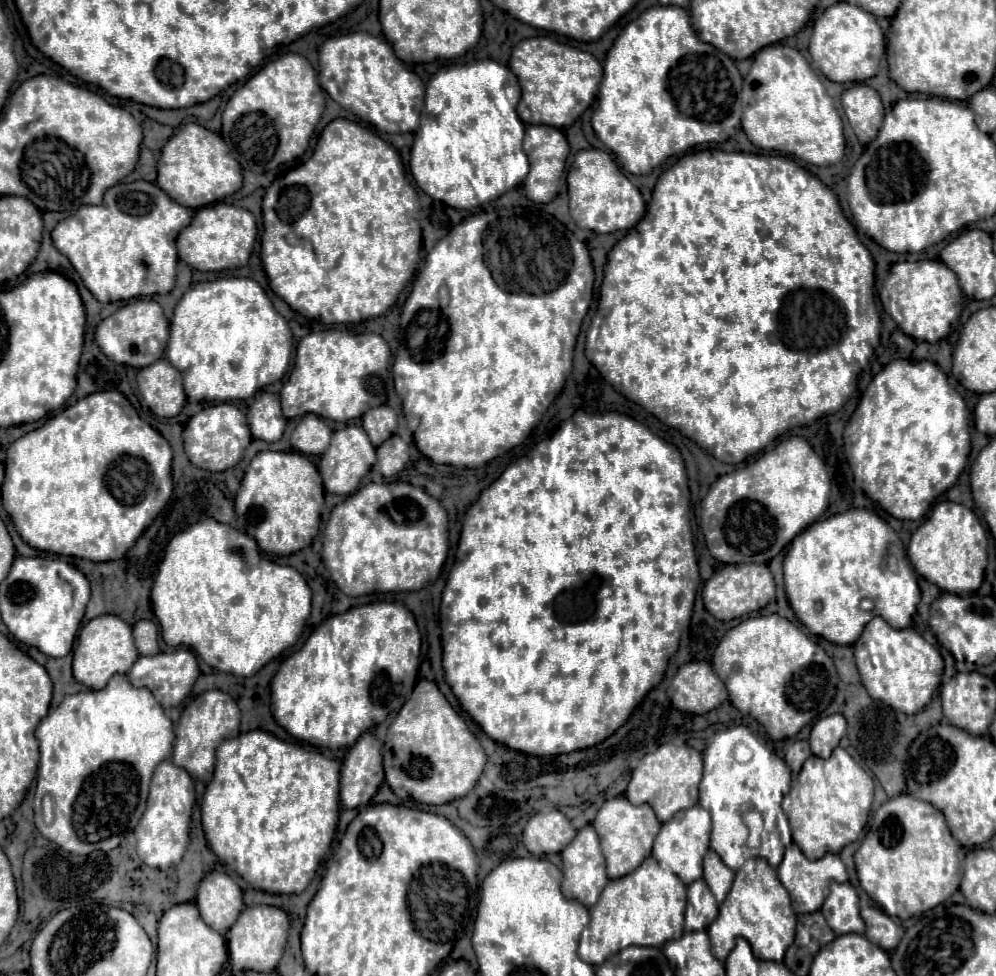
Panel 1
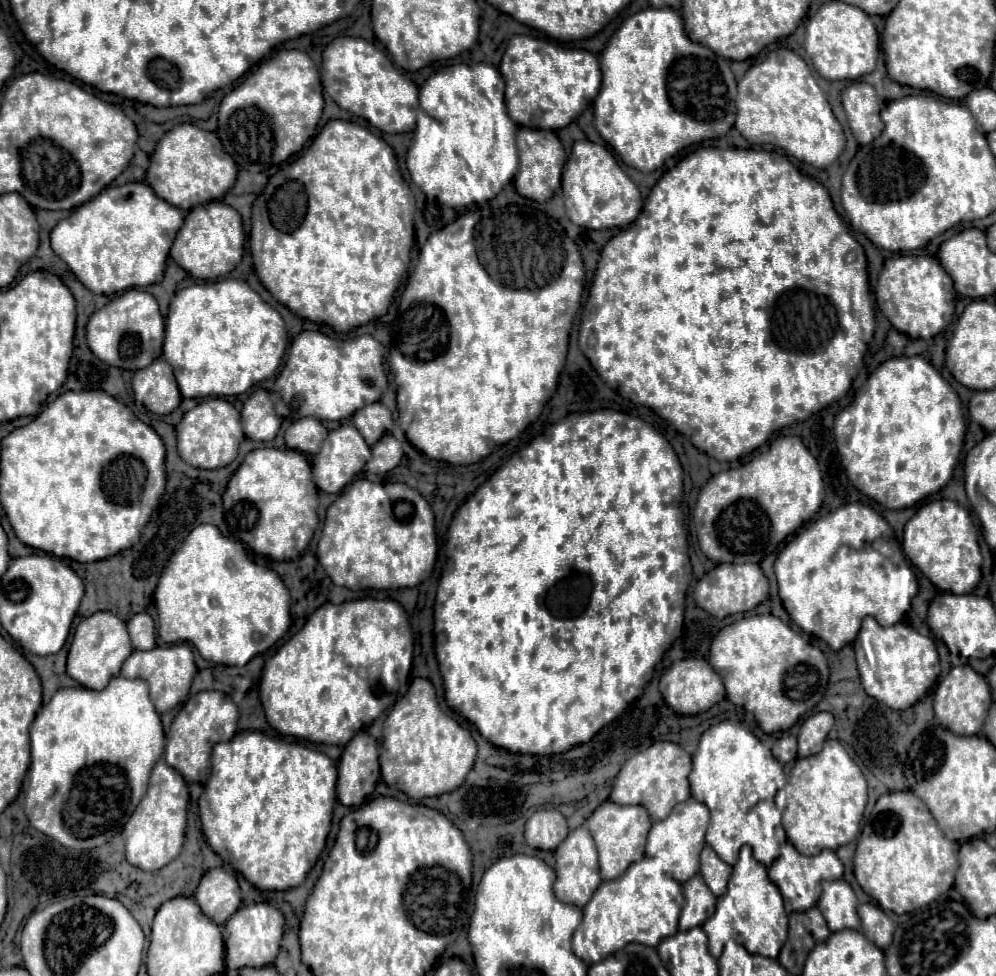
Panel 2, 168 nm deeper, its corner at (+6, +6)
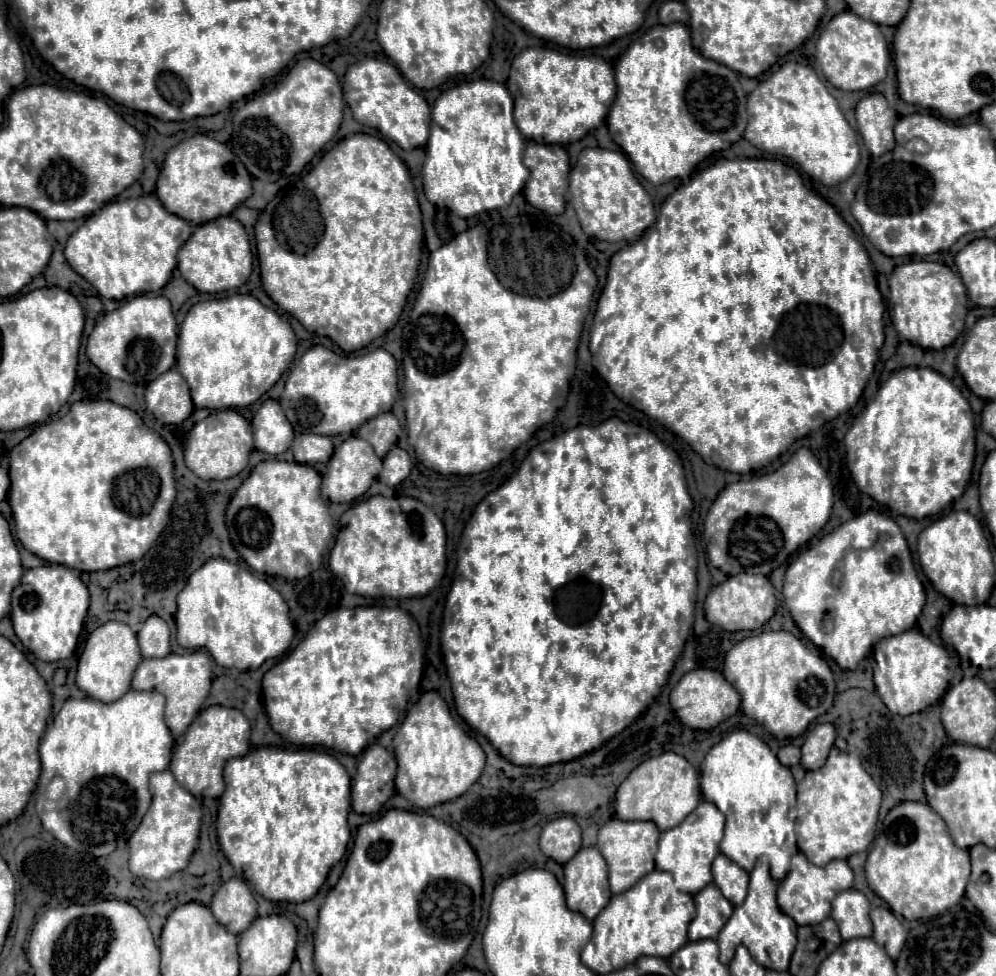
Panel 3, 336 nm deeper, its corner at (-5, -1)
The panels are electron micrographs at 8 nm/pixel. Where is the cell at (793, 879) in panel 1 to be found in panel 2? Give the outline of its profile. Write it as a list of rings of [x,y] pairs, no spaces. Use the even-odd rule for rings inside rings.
[[[786,842],[780,848],[778,860],[768,868],[768,878],[780,888],[780,894],[784,898],[784,908],[790,914],[790,912],[804,912],[814,908],[822,894],[822,882],[840,880],[842,872],[844,872],[844,866],[838,860],[834,850],[824,850],[816,856],[804,856],[796,852],[796,848],[790,842]]]

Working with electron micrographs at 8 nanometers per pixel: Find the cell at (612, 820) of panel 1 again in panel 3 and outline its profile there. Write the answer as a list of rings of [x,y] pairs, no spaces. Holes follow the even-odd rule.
[[[609,819],[597,837],[597,849],[607,861],[609,867],[609,885],[613,893],[623,893],[627,887],[633,887],[643,875],[655,869],[655,851],[659,841],[659,829],[653,821],[623,821],[623,819]]]

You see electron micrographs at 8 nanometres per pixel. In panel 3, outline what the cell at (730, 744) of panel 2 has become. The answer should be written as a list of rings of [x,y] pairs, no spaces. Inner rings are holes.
[[[736,729],[731,735],[727,735],[723,741],[719,741],[715,747],[711,747],[709,753],[705,755],[703,763],[701,763],[701,793],[703,793],[703,799],[705,799],[705,801],[717,805],[717,809],[727,817],[727,821],[725,821],[725,835],[723,835],[723,839],[721,839],[721,843],[719,843],[721,853],[727,855],[727,857],[729,857],[733,863],[737,863],[739,867],[743,867],[745,871],[751,871],[751,869],[753,869],[755,859],[757,859],[759,855],[767,855],[769,861],[771,861],[771,877],[773,877],[775,881],[781,881],[781,879],[787,875],[787,871],[789,871],[789,865],[793,855],[803,853],[803,849],[799,851],[799,847],[797,847],[797,833],[795,833],[795,821],[797,821],[797,785],[799,785],[799,783],[801,783],[801,781],[796,782],[795,779],[793,779],[789,767],[781,765],[779,759],[777,759],[777,755],[775,755],[759,737],[755,737],[753,733],[749,733],[749,731],[745,729]]]

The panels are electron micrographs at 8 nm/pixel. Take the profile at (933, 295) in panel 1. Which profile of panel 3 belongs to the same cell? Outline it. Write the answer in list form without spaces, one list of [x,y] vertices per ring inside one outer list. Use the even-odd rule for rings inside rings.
[[[912,259],[895,267],[891,275],[893,325],[901,339],[923,349],[941,349],[955,341],[965,325],[967,291],[957,273],[935,261]]]

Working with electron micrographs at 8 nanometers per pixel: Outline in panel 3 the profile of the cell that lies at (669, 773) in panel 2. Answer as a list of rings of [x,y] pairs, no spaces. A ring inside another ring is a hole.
[[[667,751],[659,757],[651,757],[635,767],[629,777],[619,785],[615,799],[615,815],[619,819],[631,821],[653,821],[659,831],[677,827],[701,801],[699,791],[699,773],[697,769],[681,755]]]

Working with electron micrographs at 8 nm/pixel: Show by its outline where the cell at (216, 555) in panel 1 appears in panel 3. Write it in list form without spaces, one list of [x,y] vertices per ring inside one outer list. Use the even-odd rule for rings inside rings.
[[[211,557],[203,567],[199,567],[189,579],[187,587],[179,593],[177,599],[177,643],[185,649],[207,649],[217,665],[235,667],[239,671],[257,669],[263,661],[275,659],[285,653],[293,641],[295,627],[289,619],[289,607],[281,593],[273,589],[265,579],[251,575],[237,563],[229,563],[223,557]]]

